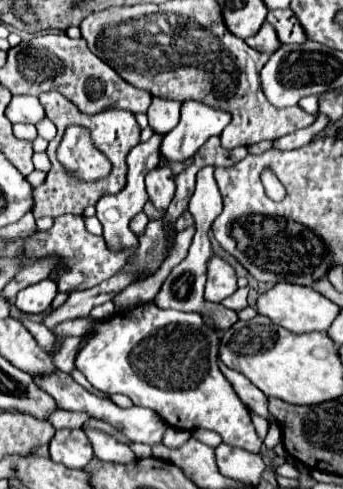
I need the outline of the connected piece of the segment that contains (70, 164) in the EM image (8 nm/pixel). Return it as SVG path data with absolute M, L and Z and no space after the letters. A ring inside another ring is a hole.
M70 126L66 130L58 146L58 160L68 172L84 180L102 178L112 168L108 166L108 158L104 158L104 154L100 154L92 146L92 140L88 138L88 130L78 126Z

